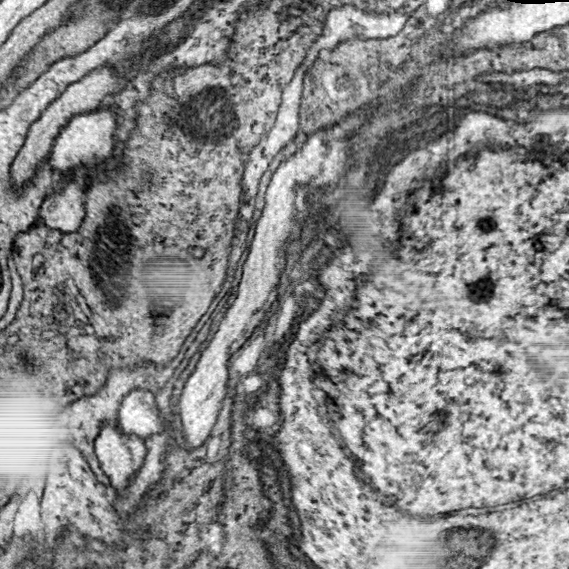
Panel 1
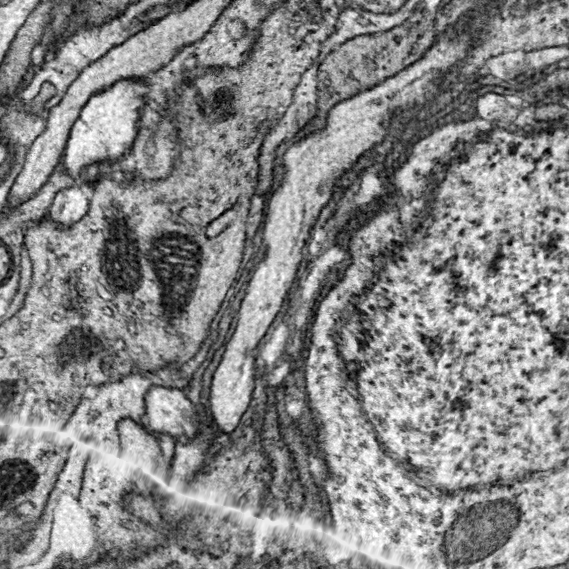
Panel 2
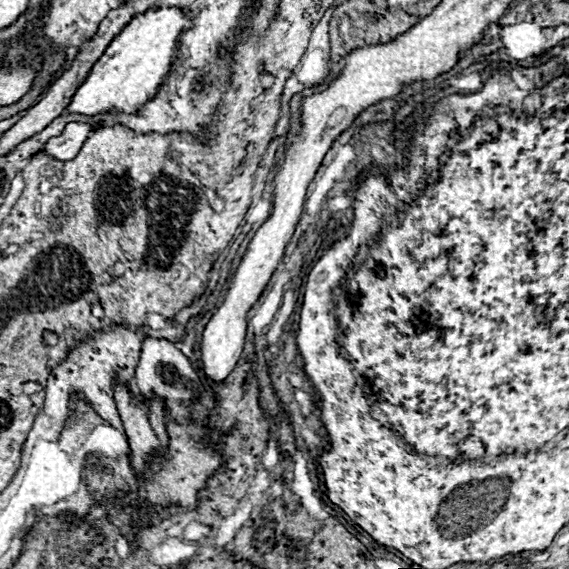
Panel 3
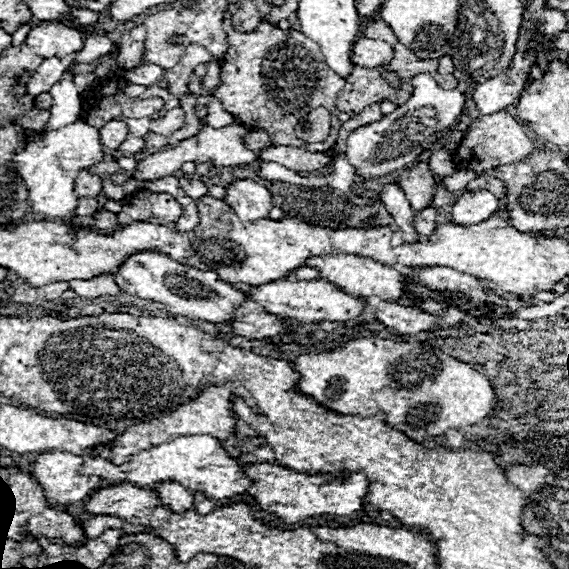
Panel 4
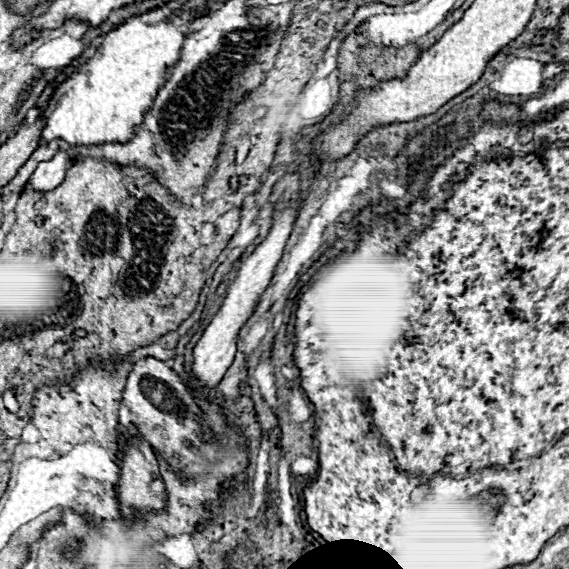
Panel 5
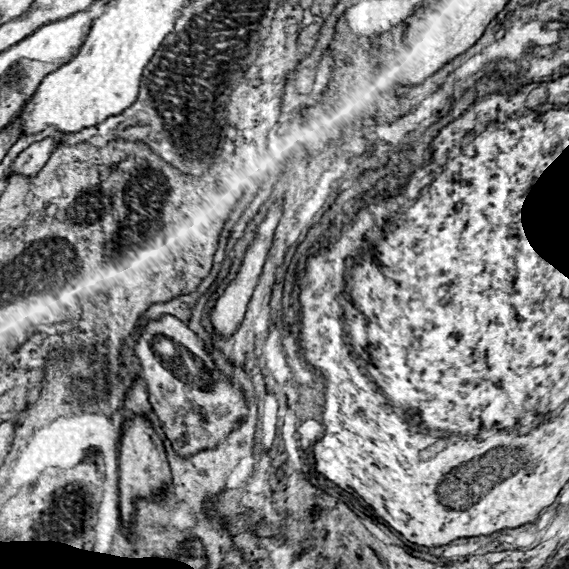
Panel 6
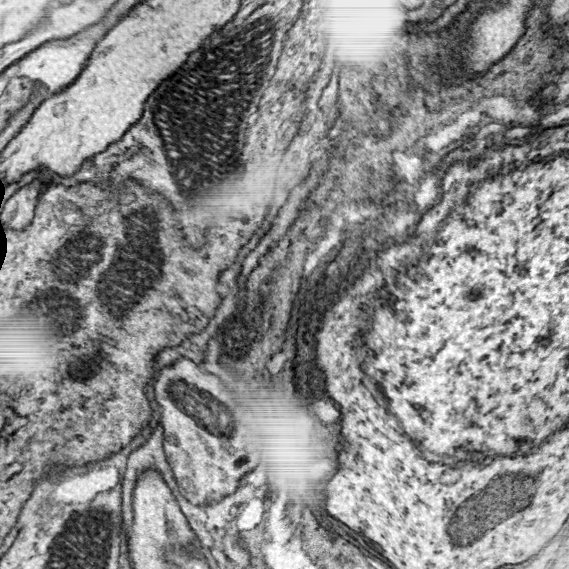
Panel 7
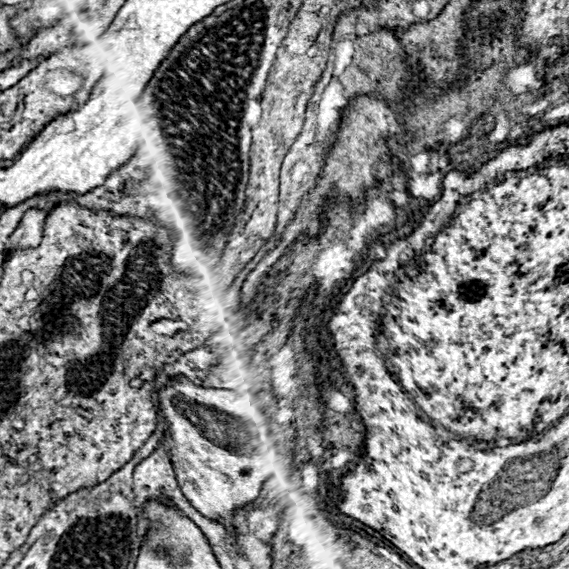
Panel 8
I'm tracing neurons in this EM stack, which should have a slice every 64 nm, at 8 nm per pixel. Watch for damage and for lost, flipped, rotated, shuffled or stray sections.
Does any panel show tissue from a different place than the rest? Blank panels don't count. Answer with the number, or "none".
4

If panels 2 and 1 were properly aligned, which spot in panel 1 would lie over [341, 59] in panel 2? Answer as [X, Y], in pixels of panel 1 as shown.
[332, 68]

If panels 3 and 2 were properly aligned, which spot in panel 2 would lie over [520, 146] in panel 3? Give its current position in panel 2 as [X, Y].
[521, 173]

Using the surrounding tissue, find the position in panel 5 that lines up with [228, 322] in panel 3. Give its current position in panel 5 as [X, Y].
[213, 339]

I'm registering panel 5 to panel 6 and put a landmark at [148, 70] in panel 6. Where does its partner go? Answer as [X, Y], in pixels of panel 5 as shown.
[158, 97]

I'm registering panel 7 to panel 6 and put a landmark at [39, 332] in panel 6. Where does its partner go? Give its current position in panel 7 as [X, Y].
[48, 389]

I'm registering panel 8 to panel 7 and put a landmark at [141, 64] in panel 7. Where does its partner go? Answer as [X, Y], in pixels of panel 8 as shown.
[138, 52]

